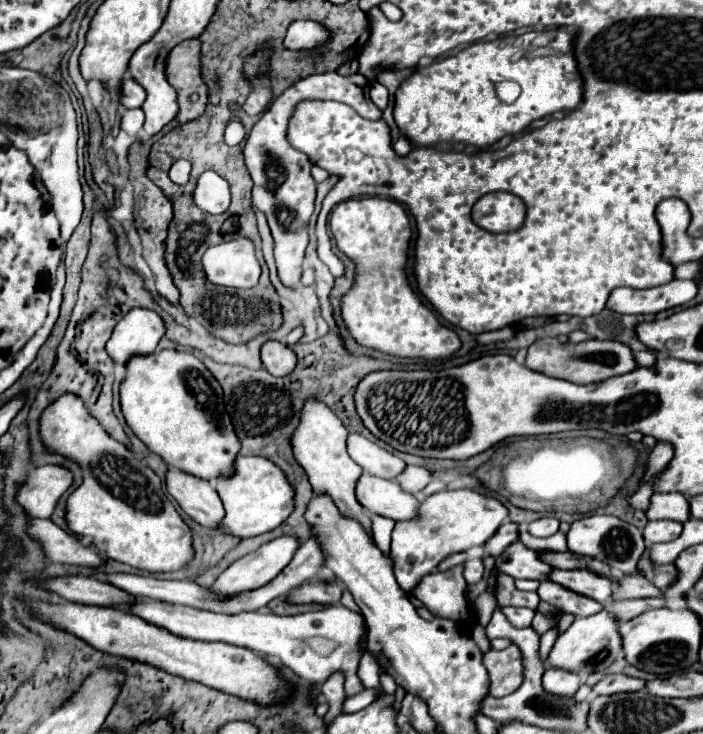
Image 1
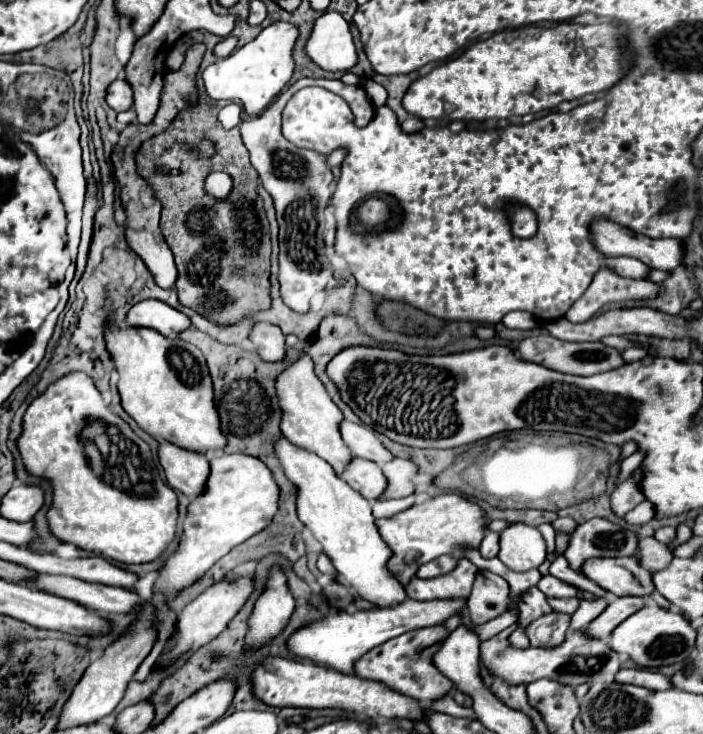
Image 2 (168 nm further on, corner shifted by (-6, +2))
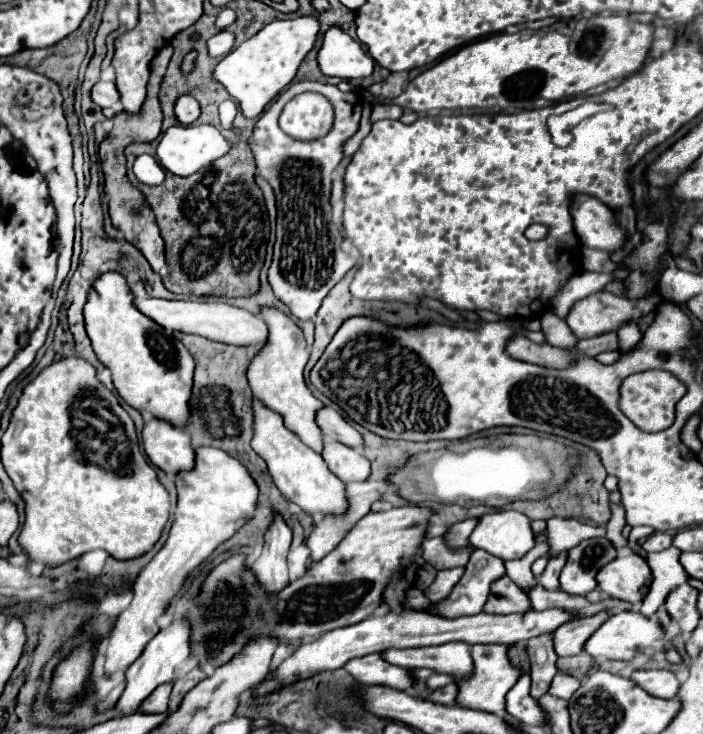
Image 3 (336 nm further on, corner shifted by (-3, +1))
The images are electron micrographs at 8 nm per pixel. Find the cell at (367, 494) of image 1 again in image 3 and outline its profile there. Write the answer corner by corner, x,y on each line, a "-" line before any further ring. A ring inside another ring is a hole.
326,441
322,449
322,457
330,467
330,471
344,483
364,481
370,475
370,461
356,449
346,447
342,443

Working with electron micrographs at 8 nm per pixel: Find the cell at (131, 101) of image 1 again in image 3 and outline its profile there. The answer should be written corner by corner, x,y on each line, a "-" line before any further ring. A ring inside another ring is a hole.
98,81
94,87
92,87
92,101
100,107
114,107
118,105
120,101
120,95
118,95
118,89
114,83
106,83
106,81

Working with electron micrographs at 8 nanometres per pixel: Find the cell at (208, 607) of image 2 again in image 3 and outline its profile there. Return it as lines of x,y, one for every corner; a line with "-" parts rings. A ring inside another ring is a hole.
178,619
174,621
172,625
168,625
166,629
162,629
148,645
146,649
142,651
142,655
128,667
126,671
126,689
122,691
118,703
114,705
114,711
116,711
116,717
122,717
122,715
132,715
140,709
142,701
162,683
170,681
172,679
172,673
176,669
178,663
182,663
184,659
188,659
190,655
190,643
188,643
188,623

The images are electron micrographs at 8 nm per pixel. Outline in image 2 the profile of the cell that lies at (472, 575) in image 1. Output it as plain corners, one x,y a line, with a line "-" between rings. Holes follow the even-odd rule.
477,572
473,592
467,600
467,610
473,626
481,626
507,610
509,586
493,572

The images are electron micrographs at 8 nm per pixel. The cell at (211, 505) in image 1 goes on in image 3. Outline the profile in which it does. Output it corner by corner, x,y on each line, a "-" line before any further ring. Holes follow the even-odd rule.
150,417
142,429
142,443
148,459
166,473
192,469
194,449
184,427
176,427
164,419

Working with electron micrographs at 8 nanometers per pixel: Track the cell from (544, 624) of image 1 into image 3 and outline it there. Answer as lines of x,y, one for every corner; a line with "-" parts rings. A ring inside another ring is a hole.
540,635
536,639
528,641
528,653
530,653
530,661
532,661
532,687
530,687
530,695
534,699
542,697
556,671
556,659
558,655
552,651
552,637
550,635

